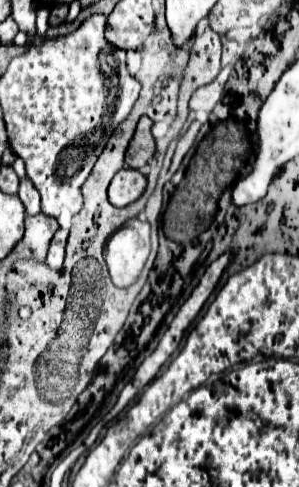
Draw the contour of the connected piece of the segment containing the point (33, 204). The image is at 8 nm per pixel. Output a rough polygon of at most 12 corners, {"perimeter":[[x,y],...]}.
{"perimeter":[[28,179],[20,181],[18,197],[26,215],[40,213],[40,195]]}

